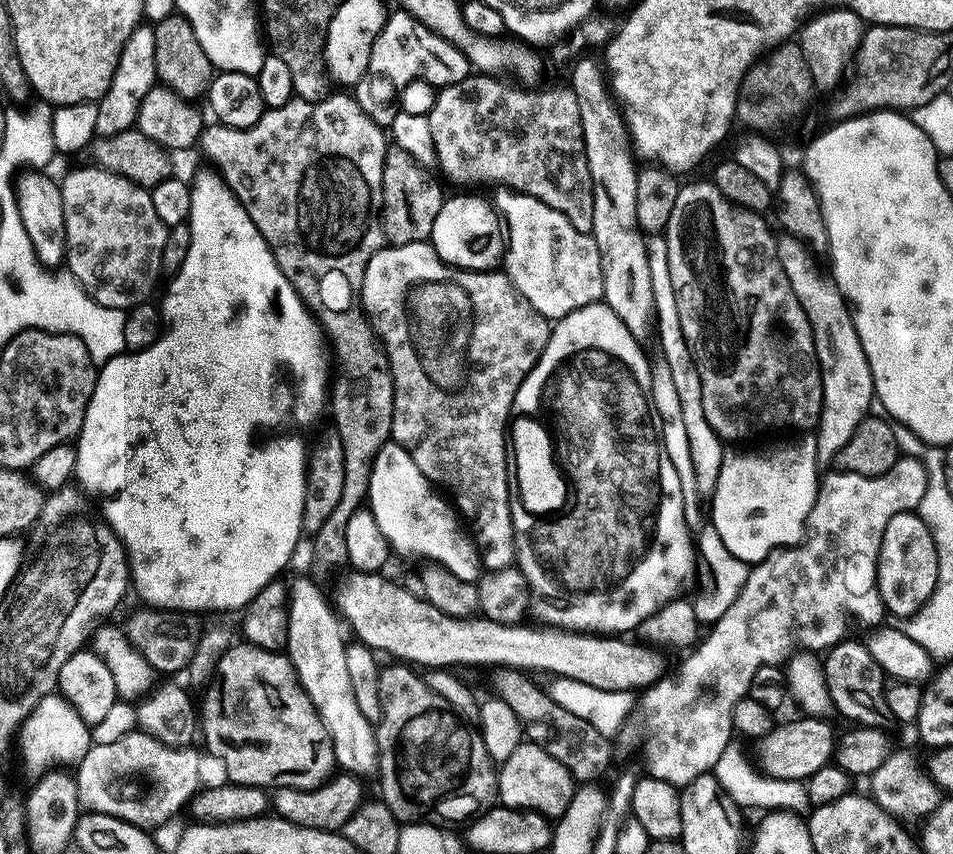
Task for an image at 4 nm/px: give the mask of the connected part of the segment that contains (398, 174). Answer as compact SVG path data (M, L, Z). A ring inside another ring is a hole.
M389 147L382 166L382 223L389 245L413 244L415 240L427 241L431 237L434 218L438 218L446 192L428 171L406 150Z

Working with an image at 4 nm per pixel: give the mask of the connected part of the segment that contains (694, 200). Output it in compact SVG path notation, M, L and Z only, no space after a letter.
M711 182L685 183L674 202L674 210L670 210L666 229L670 282L674 282L674 298L678 298L678 322L682 322L682 334L686 338L692 361L698 370L698 378L702 382L702 410L706 410L706 422L710 422L710 426L725 442L748 440L755 432L768 432L771 428L797 428L797 433L808 434L819 424L822 414L823 376L816 357L812 327L791 289L790 278L782 270L782 264L778 260L777 237L772 236L764 219L761 213L740 208L734 201L728 200L726 194Z

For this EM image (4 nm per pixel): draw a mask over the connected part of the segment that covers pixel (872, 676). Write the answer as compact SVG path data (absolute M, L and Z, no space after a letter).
M845 638L839 644L832 645L827 649L826 655L823 657L824 677L826 678L826 686L830 690L830 698L832 699L833 709L838 713L841 712L848 720L857 720L857 725L871 728L873 730L887 729L887 724L893 723L893 716L890 712L890 706L886 706L886 673L878 666L878 662L874 662L874 658L870 654L867 643L851 638Z

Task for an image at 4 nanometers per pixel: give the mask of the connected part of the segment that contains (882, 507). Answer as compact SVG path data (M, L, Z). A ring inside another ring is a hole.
M901 458L901 459L897 460L896 464L894 466L890 466L890 470L886 470L886 474L882 474L881 476L863 476L862 474L850 474L849 472L832 470L832 473L830 473L829 476L825 478L825 480L823 477L823 479L821 479L819 481L818 487L816 489L816 501L814 502L814 506L812 507L812 514L811 514L811 516L808 517L806 535L809 536L810 538L814 538L815 540L817 540L818 538L824 538L824 545L826 545L826 546L832 540L834 542L838 542L848 552L848 584L844 584L844 588L842 590L838 590L838 586L834 586L832 584L827 584L826 586L824 586L824 592L828 592L828 596L832 596L832 600L834 601L834 604L841 604L841 602L843 602L844 608L850 609L851 613L855 617L858 616L860 619L865 620L865 622L868 624L873 623L872 625L875 625L877 622L880 622L880 621L875 622L875 620L880 620L883 618L883 616L886 616L885 606L884 606L883 602L880 601L880 593L877 592L877 590L876 590L876 563L878 562L878 554L880 553L880 547L882 546L882 534L886 534L886 526L890 522L890 518L894 518L894 514L902 514L903 512L916 512L917 509L919 509L920 503L922 502L922 494L926 494L926 470L924 469L924 463L921 460L914 460L911 458Z

